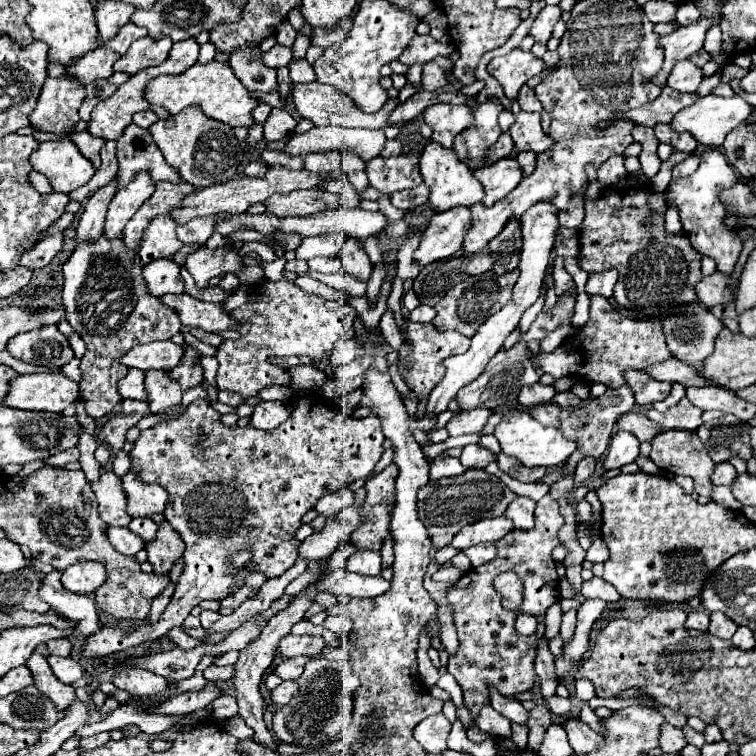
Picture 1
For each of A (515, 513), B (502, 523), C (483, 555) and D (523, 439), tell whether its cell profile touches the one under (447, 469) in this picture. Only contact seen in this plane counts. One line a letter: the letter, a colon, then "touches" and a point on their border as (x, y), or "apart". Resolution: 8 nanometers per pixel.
A: apart
B: apart
C: apart
D: apart

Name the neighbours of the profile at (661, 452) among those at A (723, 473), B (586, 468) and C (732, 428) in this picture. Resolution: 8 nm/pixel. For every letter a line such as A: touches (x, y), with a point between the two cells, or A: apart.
A: touches (711, 474)
B: apart
C: touches (705, 448)

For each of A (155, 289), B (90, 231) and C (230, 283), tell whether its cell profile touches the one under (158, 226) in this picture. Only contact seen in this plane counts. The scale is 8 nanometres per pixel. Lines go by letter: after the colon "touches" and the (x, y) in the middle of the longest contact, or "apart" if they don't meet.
A: touches (156, 259)
B: apart
C: apart

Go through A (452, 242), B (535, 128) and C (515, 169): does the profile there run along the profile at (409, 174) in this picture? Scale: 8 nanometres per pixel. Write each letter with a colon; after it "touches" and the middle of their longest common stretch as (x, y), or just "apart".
A: apart
B: apart
C: apart

